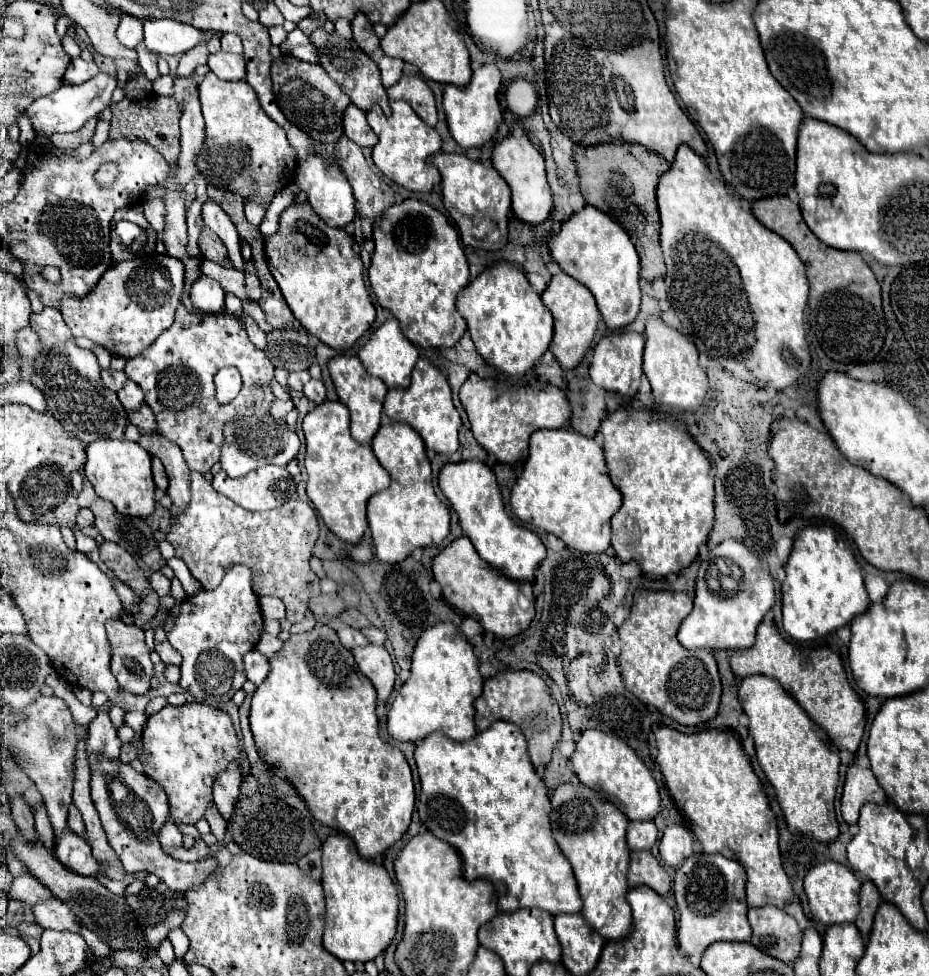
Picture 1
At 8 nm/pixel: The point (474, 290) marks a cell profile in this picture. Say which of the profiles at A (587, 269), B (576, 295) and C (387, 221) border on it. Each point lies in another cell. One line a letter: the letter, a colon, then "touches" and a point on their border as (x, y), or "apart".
A: apart
B: touches (552, 319)
C: touches (457, 308)

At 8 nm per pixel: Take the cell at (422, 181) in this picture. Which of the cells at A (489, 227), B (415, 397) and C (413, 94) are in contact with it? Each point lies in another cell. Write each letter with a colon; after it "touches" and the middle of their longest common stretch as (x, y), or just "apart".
A: touches (435, 166)
B: apart
C: touches (413, 110)

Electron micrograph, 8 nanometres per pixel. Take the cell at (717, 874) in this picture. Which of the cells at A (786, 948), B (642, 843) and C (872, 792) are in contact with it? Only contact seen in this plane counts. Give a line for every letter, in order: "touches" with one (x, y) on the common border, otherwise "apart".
A: touches (749, 924)
B: apart
C: apart

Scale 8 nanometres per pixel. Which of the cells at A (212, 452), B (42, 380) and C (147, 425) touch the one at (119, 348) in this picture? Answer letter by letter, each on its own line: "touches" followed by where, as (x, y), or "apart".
A: touches (159, 335)
B: touches (65, 322)
C: apart

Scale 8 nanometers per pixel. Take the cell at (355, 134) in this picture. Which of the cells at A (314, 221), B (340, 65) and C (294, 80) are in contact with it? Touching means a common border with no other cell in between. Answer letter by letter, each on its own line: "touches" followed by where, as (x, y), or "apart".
A: apart
B: touches (358, 107)
C: touches (342, 117)

